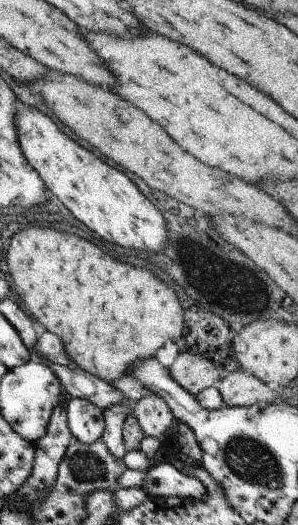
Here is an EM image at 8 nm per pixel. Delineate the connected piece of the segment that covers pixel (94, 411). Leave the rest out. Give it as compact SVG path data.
M71 398L63 404L66 425L72 438L91 445L101 440L104 431L103 413L95 405L79 398Z

